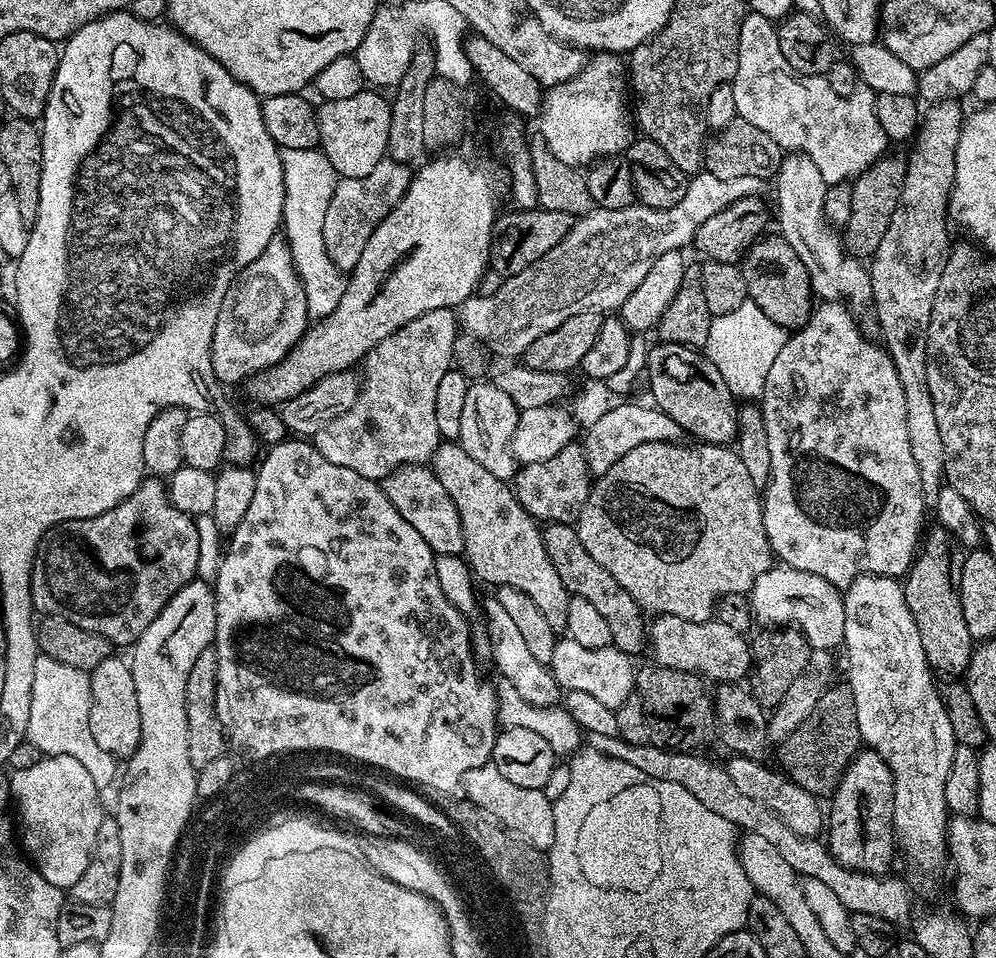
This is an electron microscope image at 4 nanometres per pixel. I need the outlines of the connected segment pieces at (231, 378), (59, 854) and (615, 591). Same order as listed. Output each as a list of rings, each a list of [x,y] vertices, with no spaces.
[[[283,238],[271,240],[250,262],[236,275],[232,285],[226,290],[226,298],[222,298],[222,310],[218,310],[218,322],[214,322],[214,336],[211,339],[211,366],[215,377],[221,385],[229,386],[236,382],[243,383],[257,372],[271,368],[287,356],[289,349],[308,331],[310,317],[306,306],[304,285],[292,261],[288,242]]]
[[[44,756],[26,770],[12,772],[10,796],[14,808],[20,811],[18,832],[27,859],[50,882],[62,890],[70,890],[82,874],[94,850],[94,838],[98,838],[98,826],[106,818],[100,809],[101,789],[90,778],[86,766],[78,758],[69,756]]]
[[[545,523],[542,531],[546,554],[550,562],[554,562],[554,570],[558,570],[562,586],[566,586],[569,594],[586,598],[586,602],[598,609],[598,614],[606,618],[606,626],[610,626],[612,644],[620,651],[629,654],[645,651],[646,616],[640,603],[630,594],[626,594],[626,590],[622,590],[622,586],[618,586],[618,582],[614,582],[614,578],[610,578],[610,574],[606,574],[606,570],[602,570],[602,566],[598,566],[594,558],[590,558],[590,554],[586,554],[586,546],[582,546],[575,527],[570,524]]]

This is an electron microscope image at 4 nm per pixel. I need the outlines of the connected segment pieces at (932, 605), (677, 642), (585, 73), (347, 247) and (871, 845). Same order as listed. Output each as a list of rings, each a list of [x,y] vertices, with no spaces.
[[[941,526],[933,527],[927,529],[912,561],[912,566],[908,569],[906,579],[903,581],[906,606],[918,626],[918,638],[922,638],[922,650],[926,650],[926,662],[929,668],[932,669],[933,673],[940,675],[941,672],[942,675],[948,676],[944,678],[960,678],[965,675],[974,649],[970,630],[966,630],[966,618],[962,618],[962,602],[958,587],[965,553],[962,551],[962,545],[947,529]]]
[[[657,615],[648,628],[648,646],[653,661],[663,668],[695,672],[717,683],[739,683],[750,673],[754,663],[749,639],[715,618],[702,623],[673,615]]]
[[[593,53],[578,75],[547,89],[541,99],[538,130],[556,160],[582,168],[606,156],[619,155],[631,144],[634,133],[630,106],[626,104],[625,66],[623,57],[617,53]]]
[[[385,158],[370,170],[364,178],[340,178],[336,181],[336,189],[330,198],[330,206],[326,206],[326,222],[322,225],[322,238],[326,242],[328,257],[341,268],[351,273],[352,267],[362,258],[362,250],[370,238],[370,234],[394,210],[397,202],[406,194],[408,183],[413,173],[409,165],[400,161]]]
[[[861,750],[830,797],[832,809],[826,812],[826,847],[843,868],[882,876],[889,871],[898,841],[892,827],[894,818],[894,778],[890,766],[877,752]]]

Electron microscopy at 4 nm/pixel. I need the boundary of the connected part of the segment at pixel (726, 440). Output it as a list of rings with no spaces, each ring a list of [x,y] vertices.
[[[656,342],[648,349],[646,376],[652,391],[651,403],[678,422],[681,433],[701,444],[731,445],[738,430],[738,400],[733,396],[722,374],[703,351]]]

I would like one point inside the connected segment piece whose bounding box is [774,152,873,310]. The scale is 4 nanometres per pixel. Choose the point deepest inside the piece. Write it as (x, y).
(837, 276)

